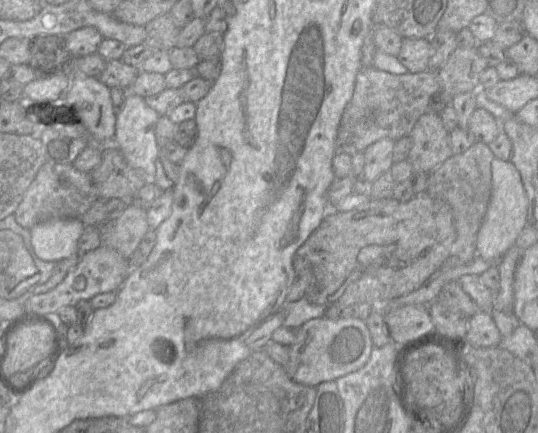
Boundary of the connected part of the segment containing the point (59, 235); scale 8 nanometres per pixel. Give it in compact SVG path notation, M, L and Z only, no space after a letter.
M56 218L35 224L30 229L36 255L44 261L61 261L79 255L78 240L84 231L81 219Z

